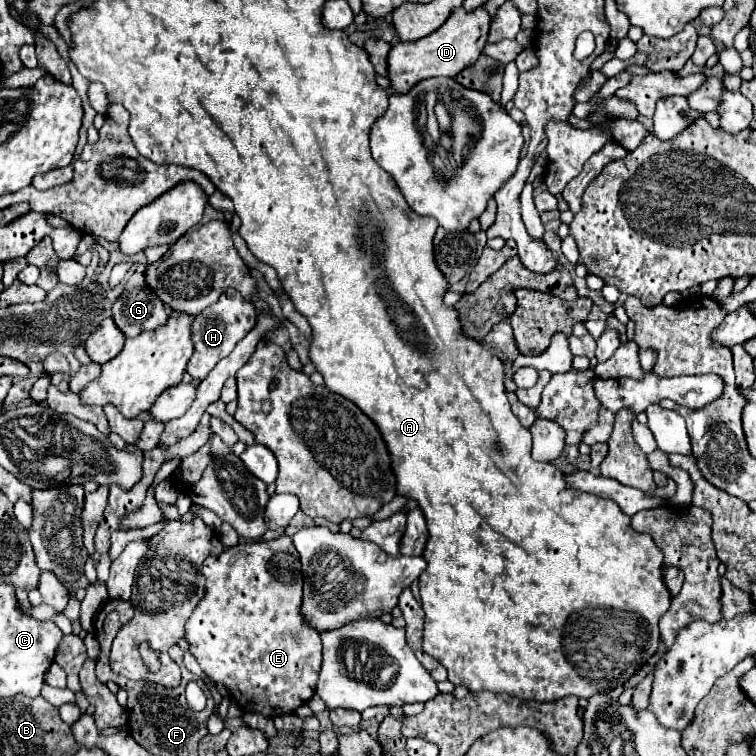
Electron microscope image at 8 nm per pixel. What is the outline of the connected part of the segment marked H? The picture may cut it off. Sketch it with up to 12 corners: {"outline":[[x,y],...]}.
{"outline":[[237,290],[193,316],[187,374],[205,380],[255,326]]}

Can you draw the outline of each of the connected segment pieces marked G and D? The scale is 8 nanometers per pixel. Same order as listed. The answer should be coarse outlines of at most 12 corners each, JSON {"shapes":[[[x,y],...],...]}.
{"shapes":[[[145,266],[127,280],[113,304],[125,338],[157,330],[169,318],[145,282]],[[483,8],[389,50],[391,92],[457,76],[487,44]]]}

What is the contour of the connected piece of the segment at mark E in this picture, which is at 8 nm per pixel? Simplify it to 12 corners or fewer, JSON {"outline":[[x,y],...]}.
{"outline":[[289,536],[203,562],[185,624],[245,712],[315,694],[321,638],[299,614]]}

